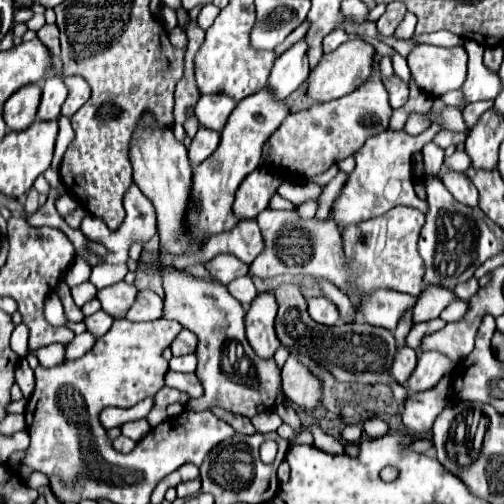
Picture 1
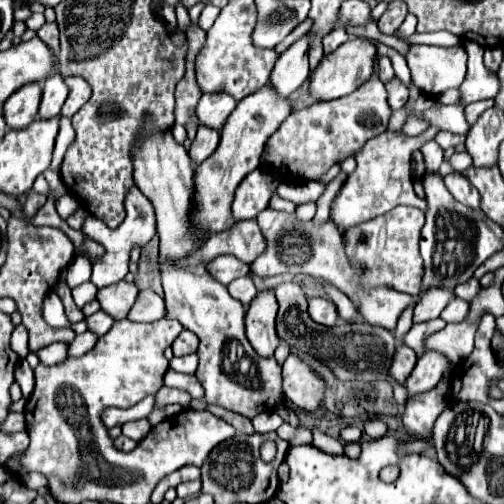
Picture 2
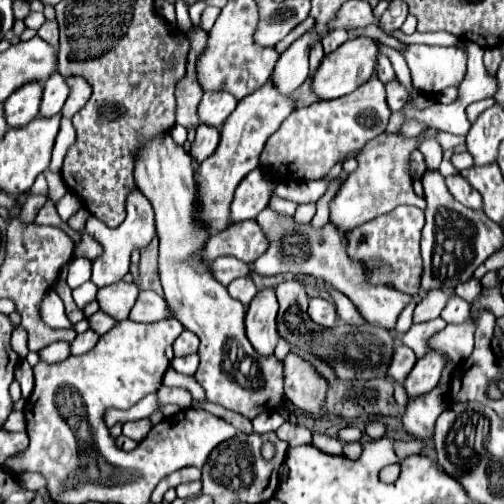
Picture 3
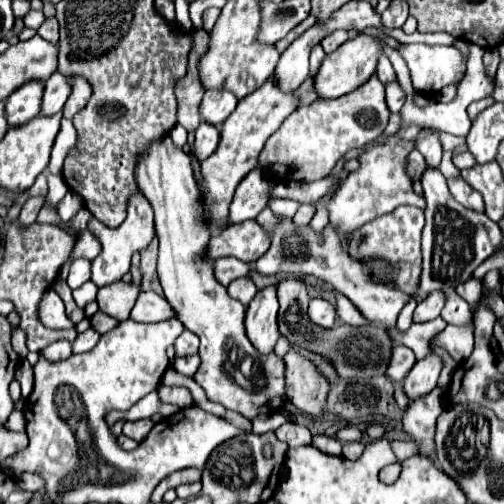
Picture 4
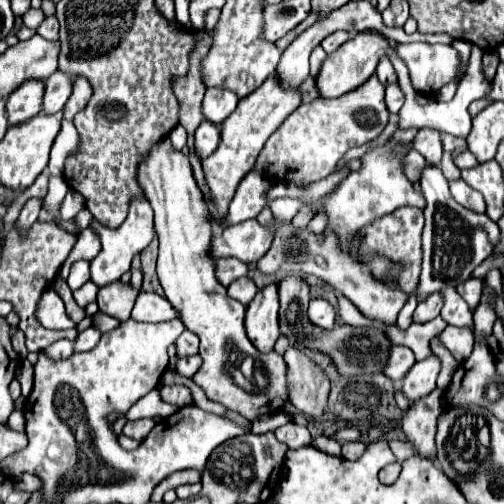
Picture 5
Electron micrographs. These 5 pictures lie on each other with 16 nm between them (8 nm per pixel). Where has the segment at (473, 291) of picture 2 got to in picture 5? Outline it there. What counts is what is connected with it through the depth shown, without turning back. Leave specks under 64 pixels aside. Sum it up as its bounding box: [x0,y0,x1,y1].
[456,278,484,310]

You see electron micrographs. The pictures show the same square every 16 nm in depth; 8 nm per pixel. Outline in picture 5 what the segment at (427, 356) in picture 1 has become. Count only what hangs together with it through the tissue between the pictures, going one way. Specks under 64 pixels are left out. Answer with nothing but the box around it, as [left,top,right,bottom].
[402,354,440,402]

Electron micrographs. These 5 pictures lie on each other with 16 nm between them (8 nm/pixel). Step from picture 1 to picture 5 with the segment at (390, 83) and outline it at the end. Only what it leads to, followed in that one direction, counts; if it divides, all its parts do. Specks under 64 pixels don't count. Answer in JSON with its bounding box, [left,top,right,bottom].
[386,82,404,114]

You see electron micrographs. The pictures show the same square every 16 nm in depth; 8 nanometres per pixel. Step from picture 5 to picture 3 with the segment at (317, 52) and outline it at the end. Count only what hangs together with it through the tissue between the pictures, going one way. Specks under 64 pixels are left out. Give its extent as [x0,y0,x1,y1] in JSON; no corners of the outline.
[310,40,324,72]

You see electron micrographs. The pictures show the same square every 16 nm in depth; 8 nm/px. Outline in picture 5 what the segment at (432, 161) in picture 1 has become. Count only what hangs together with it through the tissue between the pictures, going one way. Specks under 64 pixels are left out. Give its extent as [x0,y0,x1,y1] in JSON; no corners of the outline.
[414,128,442,166]

